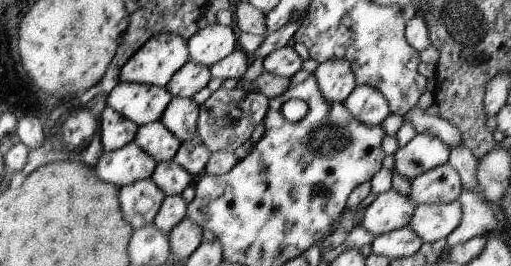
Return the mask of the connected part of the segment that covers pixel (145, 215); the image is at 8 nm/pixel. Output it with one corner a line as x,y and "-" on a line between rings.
152,179
139,180
119,189
123,216
134,230
153,225
155,215
166,194

